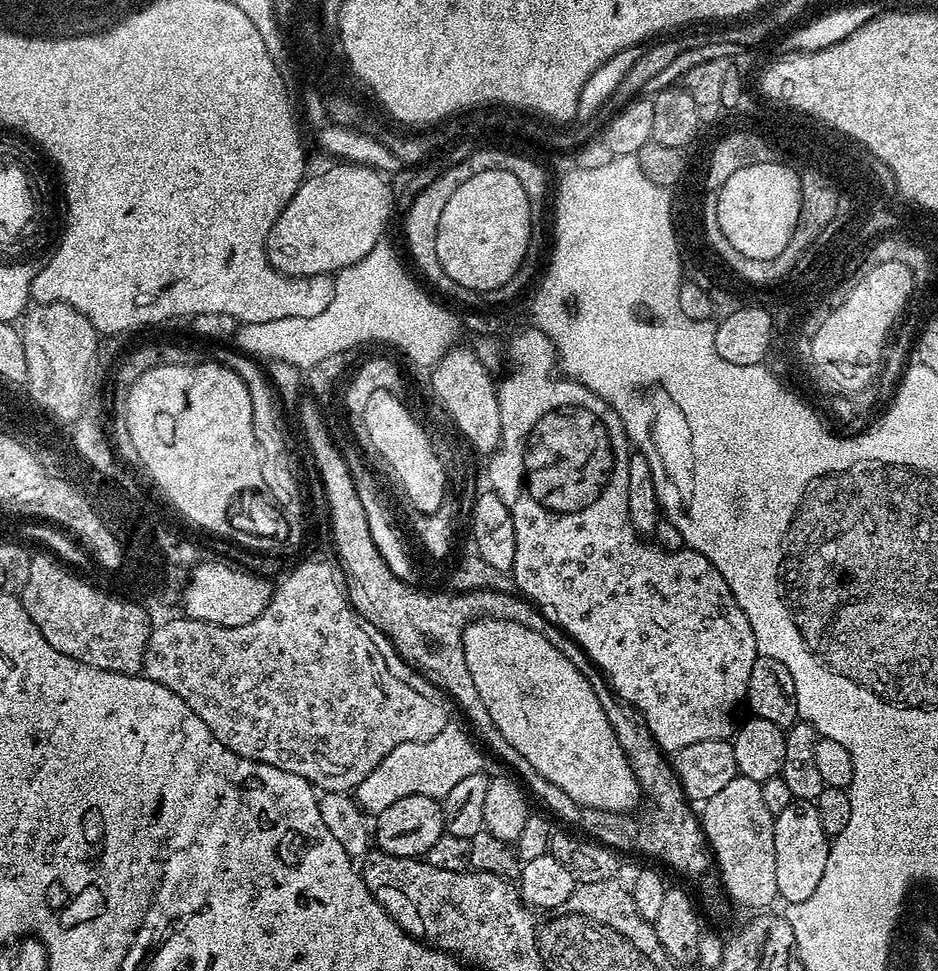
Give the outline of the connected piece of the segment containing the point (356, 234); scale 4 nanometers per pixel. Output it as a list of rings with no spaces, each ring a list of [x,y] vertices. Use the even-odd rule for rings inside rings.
[[[336,162],[333,168],[328,168],[325,172],[320,172],[316,177],[305,179],[300,188],[294,194],[294,198],[290,198],[290,202],[282,210],[282,214],[274,222],[274,226],[268,235],[268,261],[277,268],[282,274],[287,276],[323,276],[325,274],[335,274],[342,268],[349,268],[354,262],[358,262],[370,254],[370,250],[374,250],[374,246],[381,243],[384,231],[388,228],[388,219],[392,216],[392,192],[388,189],[388,184],[384,180],[385,177],[374,168],[364,167],[363,164],[351,162]]]

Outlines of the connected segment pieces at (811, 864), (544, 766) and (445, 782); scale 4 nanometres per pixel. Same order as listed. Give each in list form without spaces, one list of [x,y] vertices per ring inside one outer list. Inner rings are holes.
[[[807,800],[795,801],[782,814],[774,817],[774,874],[776,875],[776,895],[784,904],[805,902],[814,894],[818,882],[822,878],[822,870],[826,870],[826,858],[828,857],[828,845],[830,838],[822,830],[822,822],[818,819],[818,810],[815,803]]]
[[[495,616],[476,618],[465,625],[462,646],[466,658],[466,670],[470,674],[470,678],[474,678],[474,687],[478,690],[478,698],[482,698],[494,726],[498,726],[498,730],[502,730],[502,738],[506,738],[506,742],[510,742],[510,746],[514,746],[514,750],[518,750],[518,754],[522,754],[522,758],[526,758],[526,762],[530,762],[530,766],[534,766],[534,770],[538,770],[538,774],[542,774],[544,778],[554,782],[554,786],[566,790],[569,800],[577,806],[602,808],[619,813],[635,807],[633,805],[636,798],[638,800],[640,792],[635,775],[632,773],[627,756],[623,752],[622,746],[619,745],[614,730],[602,710],[602,705],[598,703],[598,698],[594,695],[594,686],[590,686],[590,682],[586,678],[582,678],[582,670],[578,670],[578,666],[574,666],[574,662],[570,662],[570,658],[566,654],[562,654],[562,650],[558,650],[558,646],[554,646],[549,640],[542,638],[542,634],[522,626],[517,620],[497,619]]]
[[[450,722],[442,734],[434,734],[426,742],[410,742],[394,746],[366,778],[354,789],[354,799],[365,813],[379,814],[386,806],[394,806],[398,798],[407,796],[434,796],[442,798],[462,782],[469,774],[481,771],[485,767],[480,752],[476,749],[477,741],[467,736],[456,722]]]

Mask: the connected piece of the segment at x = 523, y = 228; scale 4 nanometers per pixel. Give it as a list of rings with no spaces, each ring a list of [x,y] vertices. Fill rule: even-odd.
[[[491,168],[462,182],[438,221],[438,262],[458,286],[493,292],[514,277],[527,254],[531,238],[530,202],[513,173]]]

